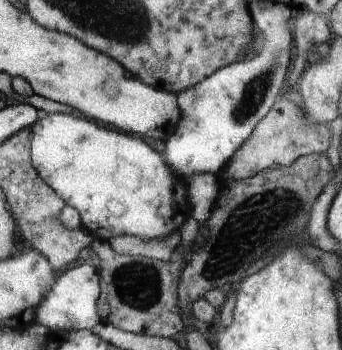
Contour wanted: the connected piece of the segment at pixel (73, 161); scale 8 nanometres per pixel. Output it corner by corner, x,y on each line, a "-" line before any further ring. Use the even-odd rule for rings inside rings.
48,114
33,125
32,132
32,167
66,205
79,213
82,229
94,238
108,242
122,235
159,239
178,231
191,217
184,182
142,138
68,114
-
110,200
124,204
126,214
110,214
106,208

